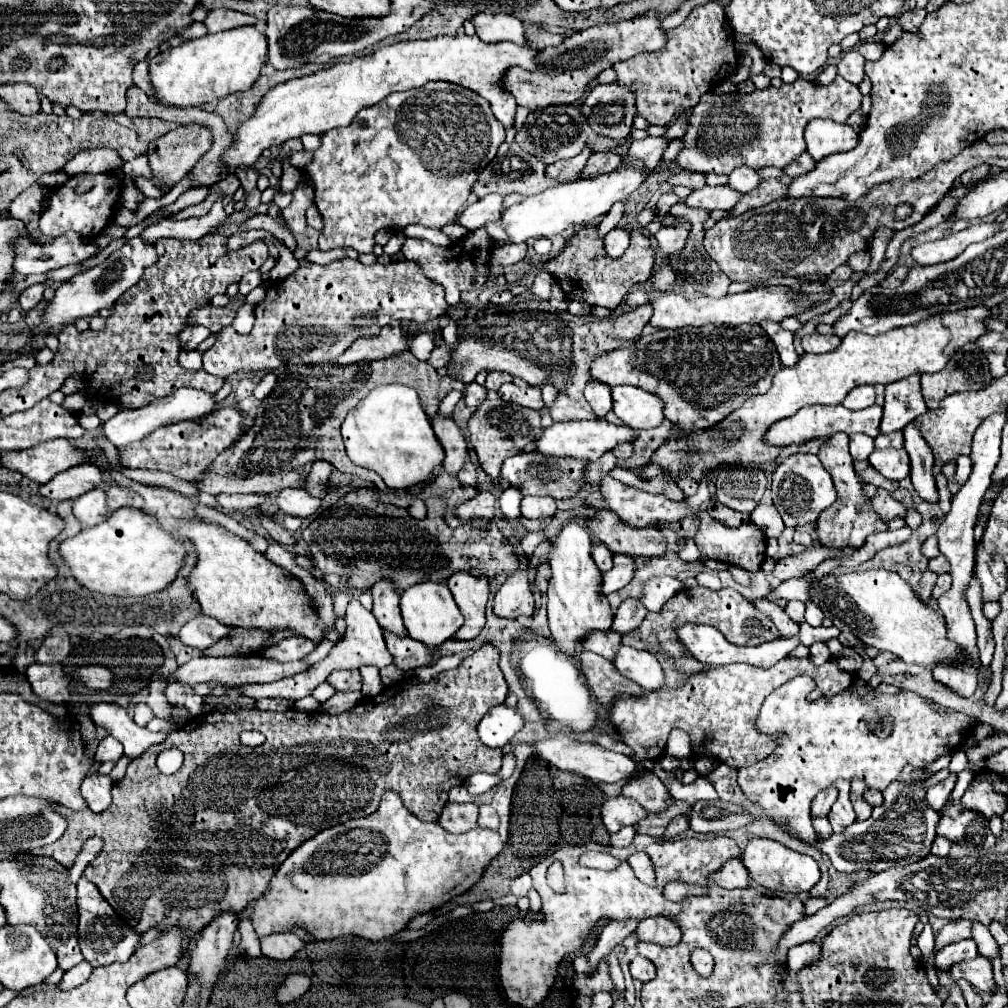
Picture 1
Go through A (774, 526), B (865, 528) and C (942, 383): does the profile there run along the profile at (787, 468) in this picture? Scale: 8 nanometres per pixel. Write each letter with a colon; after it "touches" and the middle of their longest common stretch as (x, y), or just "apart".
A: touches (779, 513)
B: touches (833, 485)
C: apart

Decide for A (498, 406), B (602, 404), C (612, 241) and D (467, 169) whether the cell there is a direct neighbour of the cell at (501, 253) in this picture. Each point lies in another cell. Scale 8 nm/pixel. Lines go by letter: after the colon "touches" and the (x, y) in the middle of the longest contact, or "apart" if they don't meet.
A: apart
B: apart
C: apart
D: apart

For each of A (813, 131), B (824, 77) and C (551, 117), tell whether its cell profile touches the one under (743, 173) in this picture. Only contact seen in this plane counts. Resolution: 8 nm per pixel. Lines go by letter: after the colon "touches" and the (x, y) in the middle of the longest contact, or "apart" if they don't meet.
A: apart
B: apart
C: apart

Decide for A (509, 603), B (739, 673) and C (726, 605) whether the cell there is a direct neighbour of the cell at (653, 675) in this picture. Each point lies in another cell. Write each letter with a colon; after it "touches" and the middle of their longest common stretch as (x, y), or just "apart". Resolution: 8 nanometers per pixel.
A: apart
B: touches (656, 689)
C: touches (636, 648)

